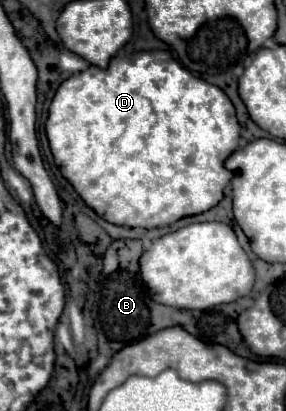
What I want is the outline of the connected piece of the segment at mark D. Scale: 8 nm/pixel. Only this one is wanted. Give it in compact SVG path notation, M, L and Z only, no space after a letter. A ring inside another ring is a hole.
M142 51L142 53L136 53L134 57L128 57L128 59L114 57L106 69L98 69L98 67L90 65L86 71L80 71L78 75L72 75L66 81L62 81L52 103L50 103L50 109L48 109L46 137L48 137L56 167L72 183L72 187L78 191L78 195L86 201L88 207L92 207L108 223L150 229L150 227L170 225L170 223L174 223L182 217L188 217L188 215L204 213L222 201L224 187L232 179L230 171L226 171L226 167L224 167L224 161L238 147L240 123L236 119L236 111L234 111L232 101L226 97L226 93L220 87L194 77L188 69L184 69L178 61L174 61L174 57L168 51Z

